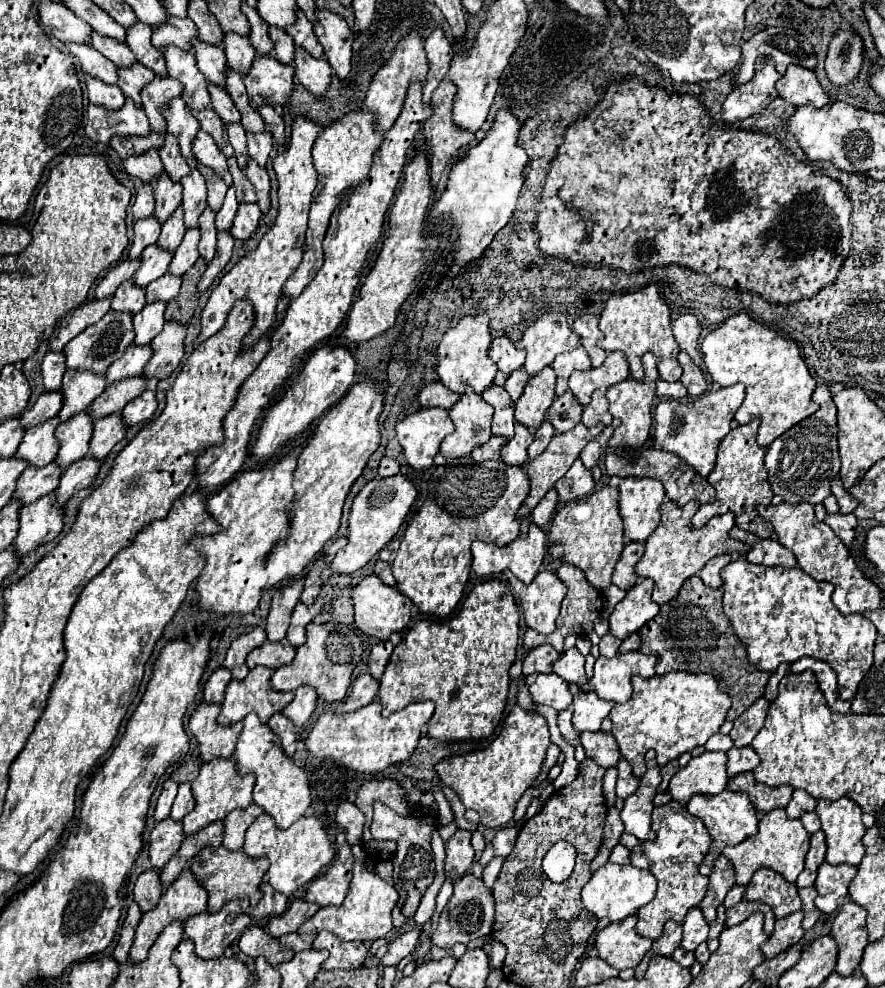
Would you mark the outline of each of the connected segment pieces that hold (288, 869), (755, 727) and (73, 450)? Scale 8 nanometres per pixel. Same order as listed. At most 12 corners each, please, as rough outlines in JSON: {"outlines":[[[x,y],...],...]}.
{"outlines":[[[261,814],[243,850],[269,858],[285,896],[331,864],[335,850],[315,816],[281,830]],[[759,698],[729,732],[735,748],[745,748],[763,728],[769,700]],[[87,410],[55,430],[63,468],[89,454],[93,420]]]}

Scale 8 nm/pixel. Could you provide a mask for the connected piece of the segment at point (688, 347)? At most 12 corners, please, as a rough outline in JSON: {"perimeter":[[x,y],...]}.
{"perimeter":[[693,314],[673,322],[673,336],[695,364],[701,362],[701,326]]}

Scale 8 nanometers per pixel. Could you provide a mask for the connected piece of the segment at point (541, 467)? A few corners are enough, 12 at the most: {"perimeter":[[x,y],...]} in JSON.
{"perimeter":[[577,424],[555,434],[541,456],[529,462],[531,490],[517,518],[527,518],[539,500],[571,468],[593,436]]}

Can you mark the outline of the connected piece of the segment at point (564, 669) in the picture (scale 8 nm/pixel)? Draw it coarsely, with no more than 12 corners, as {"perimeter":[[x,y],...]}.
{"perimeter":[[565,650],[553,672],[569,684],[587,688],[585,656]]}

